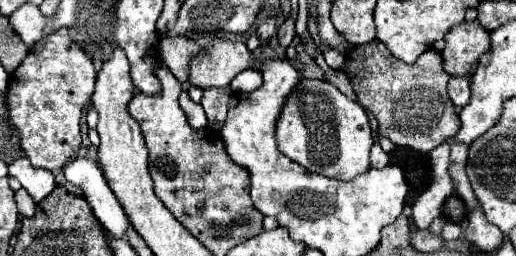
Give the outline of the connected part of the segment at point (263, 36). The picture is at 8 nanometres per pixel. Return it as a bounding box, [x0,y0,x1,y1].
[256,17,276,43]

